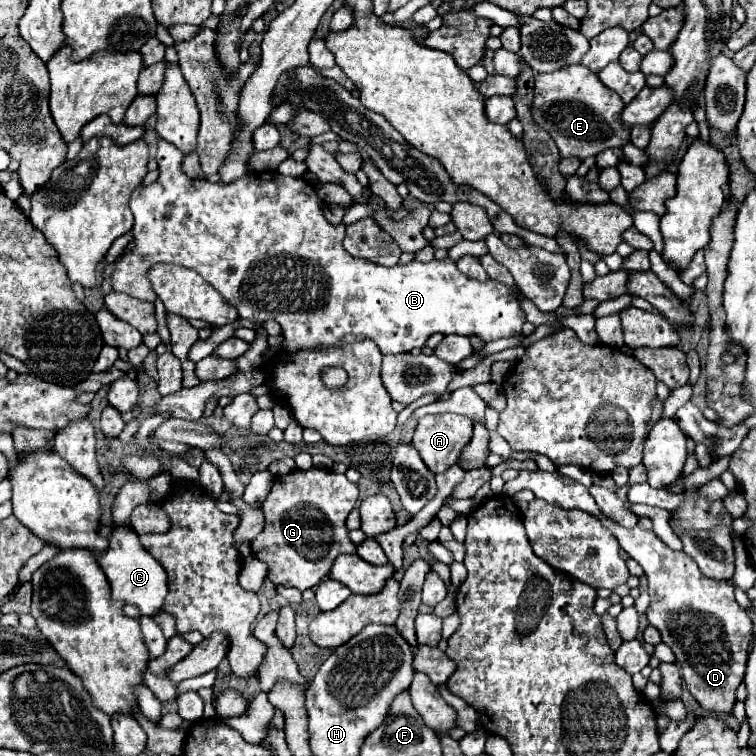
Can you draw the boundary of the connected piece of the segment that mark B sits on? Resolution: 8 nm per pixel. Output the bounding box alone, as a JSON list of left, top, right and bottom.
[112,139,526,355]

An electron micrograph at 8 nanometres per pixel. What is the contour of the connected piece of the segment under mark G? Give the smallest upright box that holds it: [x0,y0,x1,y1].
[252,469,358,589]

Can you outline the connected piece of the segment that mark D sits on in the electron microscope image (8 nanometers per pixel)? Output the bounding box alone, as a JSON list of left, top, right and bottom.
[604,521,752,713]

